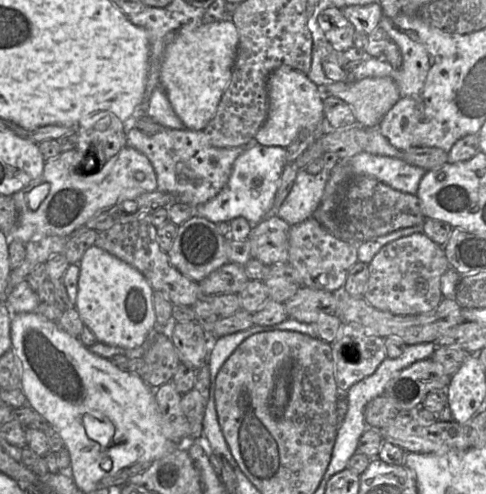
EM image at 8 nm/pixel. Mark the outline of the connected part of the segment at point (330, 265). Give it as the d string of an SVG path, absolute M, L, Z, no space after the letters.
M309 218L290 229L288 264L300 275L303 287L336 292L344 289L350 269L358 262L359 244L335 237L318 220Z

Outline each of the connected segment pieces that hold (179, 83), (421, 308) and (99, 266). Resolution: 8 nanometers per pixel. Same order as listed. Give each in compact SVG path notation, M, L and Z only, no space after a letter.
M231 19L199 23L192 30L182 30L165 48L159 83L187 130L204 130L214 117L219 102L231 80L237 57L239 35Z
M414 233L386 244L368 266L369 278L363 298L378 310L394 315L427 314L444 298L441 277L450 267L449 262L444 248L424 233Z
M92 245L79 265L76 310L84 325L96 336L98 342L124 349L134 349L147 343L156 329L151 285L134 267Z

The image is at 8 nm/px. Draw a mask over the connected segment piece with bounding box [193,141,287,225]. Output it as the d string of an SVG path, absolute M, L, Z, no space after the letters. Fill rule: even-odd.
M252 142L235 160L232 173L226 186L210 201L194 208L194 216L205 218L215 224L230 223L238 217L245 218L251 225L259 224L273 212L276 193L281 184L286 166L287 150L276 146L263 146ZM260 179L260 185L254 184Z

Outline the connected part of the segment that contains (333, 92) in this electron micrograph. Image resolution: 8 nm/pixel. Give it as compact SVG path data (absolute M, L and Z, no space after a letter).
M389 77L364 78L354 82L327 79L321 89L323 95L338 97L350 105L356 123L366 129L377 127L401 97L398 86Z

